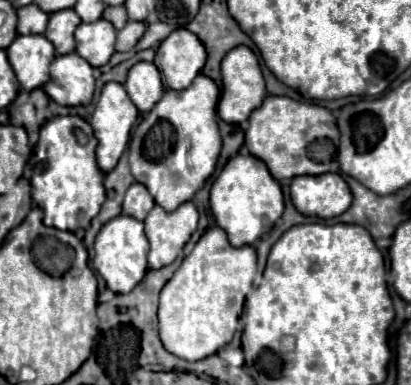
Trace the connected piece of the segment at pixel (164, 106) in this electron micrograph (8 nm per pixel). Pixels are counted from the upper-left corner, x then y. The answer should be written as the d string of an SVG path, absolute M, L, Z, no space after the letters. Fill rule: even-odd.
M198 74L190 88L182 92L166 90L162 100L140 120L128 144L130 170L136 182L144 184L154 202L166 212L194 198L204 182L214 174L222 148L216 120L220 90L204 74Z

